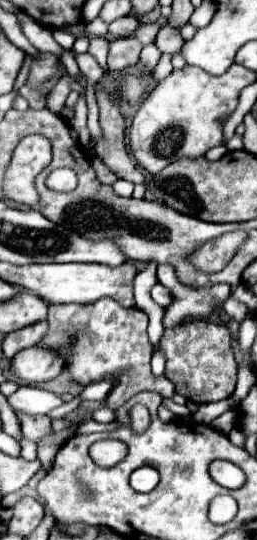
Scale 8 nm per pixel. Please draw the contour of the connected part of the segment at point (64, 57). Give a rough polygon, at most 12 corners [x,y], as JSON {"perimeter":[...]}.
{"perimeter":[[73,50],[64,51],[60,57],[68,75],[80,76]]}

